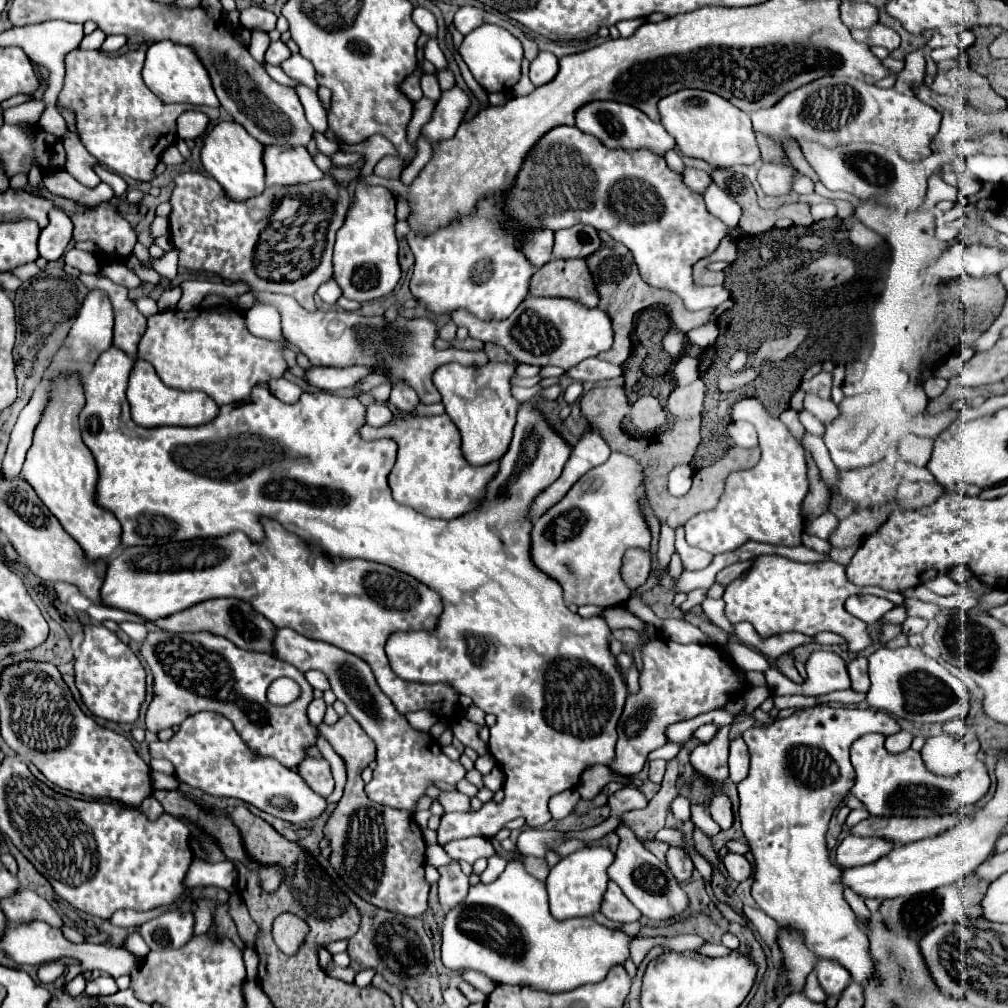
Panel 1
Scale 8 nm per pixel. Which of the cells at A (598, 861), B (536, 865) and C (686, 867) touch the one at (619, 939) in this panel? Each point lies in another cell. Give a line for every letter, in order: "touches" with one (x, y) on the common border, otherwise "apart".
A: touches (552, 914)
B: touches (529, 873)
C: apart

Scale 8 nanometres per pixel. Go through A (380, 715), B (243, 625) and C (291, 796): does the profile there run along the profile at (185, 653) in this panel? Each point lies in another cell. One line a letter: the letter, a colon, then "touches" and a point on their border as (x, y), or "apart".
A: touches (288, 663)
B: touches (218, 635)
C: touches (238, 735)

